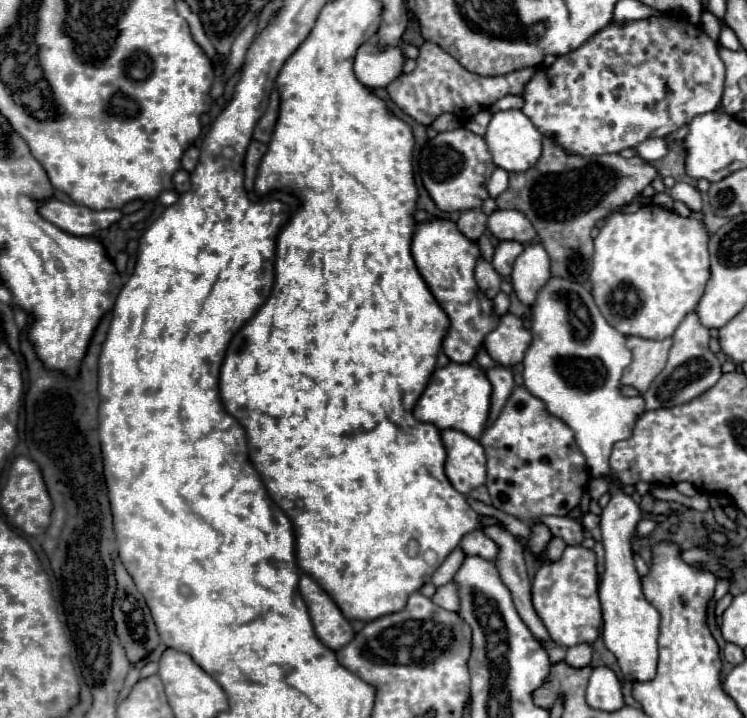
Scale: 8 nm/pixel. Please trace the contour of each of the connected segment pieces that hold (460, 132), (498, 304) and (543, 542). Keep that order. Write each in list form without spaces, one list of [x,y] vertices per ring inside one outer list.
[[[466,127],[444,131],[438,133],[434,139],[428,139],[420,151],[418,167],[420,167],[422,183],[430,193],[432,201],[436,203],[438,209],[446,213],[478,209],[482,201],[488,199],[486,183],[492,171],[496,169],[484,139]]]
[[[500,292],[493,300],[495,313],[501,316],[508,312],[510,306],[510,297],[504,292]]]
[[[534,525],[534,527],[532,527],[532,537],[530,537],[530,549],[532,549],[532,553],[534,553],[534,555],[542,553],[550,539],[552,539],[552,533],[548,531],[548,527],[544,527],[544,525]]]

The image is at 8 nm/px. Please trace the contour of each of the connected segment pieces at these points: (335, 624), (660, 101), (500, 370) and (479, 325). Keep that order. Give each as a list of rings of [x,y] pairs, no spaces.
[[[306,573],[300,575],[298,589],[302,599],[308,605],[316,637],[332,651],[350,643],[350,639],[354,637],[354,631],[344,619],[344,615],[340,613],[340,609],[336,607],[336,603],[328,597],[328,593]]]
[[[666,15],[628,25],[608,25],[582,47],[560,57],[550,69],[540,67],[524,89],[522,113],[530,117],[542,135],[556,139],[568,153],[620,153],[622,149],[636,147],[646,139],[666,137],[680,125],[690,123],[696,115],[716,111],[722,91],[724,63],[720,61],[716,43],[688,19]]]
[[[494,365],[492,369],[486,371],[488,381],[492,383],[492,401],[490,401],[490,423],[496,421],[496,417],[500,415],[506,399],[510,397],[512,389],[514,389],[514,377],[512,377],[512,369],[502,367],[502,365]]]
[[[434,217],[416,225],[412,237],[412,257],[428,289],[450,319],[446,337],[442,339],[442,351],[454,363],[470,363],[486,333],[490,333],[498,321],[492,311],[492,301],[480,293],[474,281],[474,265],[480,257],[478,243],[462,235],[454,221]]]

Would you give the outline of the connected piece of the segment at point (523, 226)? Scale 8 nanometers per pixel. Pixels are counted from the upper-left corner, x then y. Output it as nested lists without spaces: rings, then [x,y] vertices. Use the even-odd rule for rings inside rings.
[[[496,209],[488,217],[488,229],[500,241],[530,243],[536,237],[536,231],[532,229],[532,225],[528,225],[528,219],[520,211]]]

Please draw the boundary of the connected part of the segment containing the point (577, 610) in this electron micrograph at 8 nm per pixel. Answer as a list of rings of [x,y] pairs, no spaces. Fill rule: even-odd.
[[[576,545],[576,547],[566,547],[560,561],[556,563],[544,561],[544,565],[538,569],[532,581],[532,603],[538,617],[546,625],[550,637],[560,647],[594,643],[602,627],[594,551]]]

